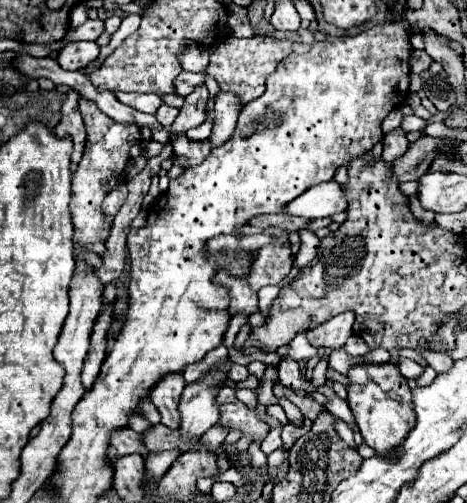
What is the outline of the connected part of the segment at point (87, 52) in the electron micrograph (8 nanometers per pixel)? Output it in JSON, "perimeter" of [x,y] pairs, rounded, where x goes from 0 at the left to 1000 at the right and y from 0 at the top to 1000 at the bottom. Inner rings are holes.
{"perimeter":[[[148,83],[126,103],[126,131],[139,139],[169,139],[195,127],[212,111],[212,91],[203,83]]]}

